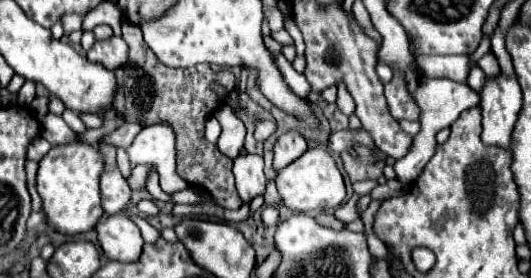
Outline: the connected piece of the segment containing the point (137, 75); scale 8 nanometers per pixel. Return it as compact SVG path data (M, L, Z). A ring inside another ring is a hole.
M123 22L121 24L121 32L123 32L123 40L129 46L129 58L123 66L119 66L115 70L115 78L117 78L117 96L113 100L113 110L121 116L125 116L125 122L139 122L141 126L153 126L153 124L169 124L175 132L175 150L177 150L177 172L179 176L191 184L191 186L199 186L203 190L207 190L213 198L215 204L219 204L221 208L229 208L235 210L241 206L241 198L237 196L235 190L235 178L233 178L233 160L227 158L225 154L219 152L219 148L215 144L209 144L203 136L203 124L209 116L213 116L213 112L223 105L219 94L211 90L211 83L218 82L224 86L226 90L231 92L236 83L235 76L227 70L214 73L209 64L197 64L191 68L169 68L165 66L161 60L157 60L157 56L153 54L153 50L145 44L141 28Z

